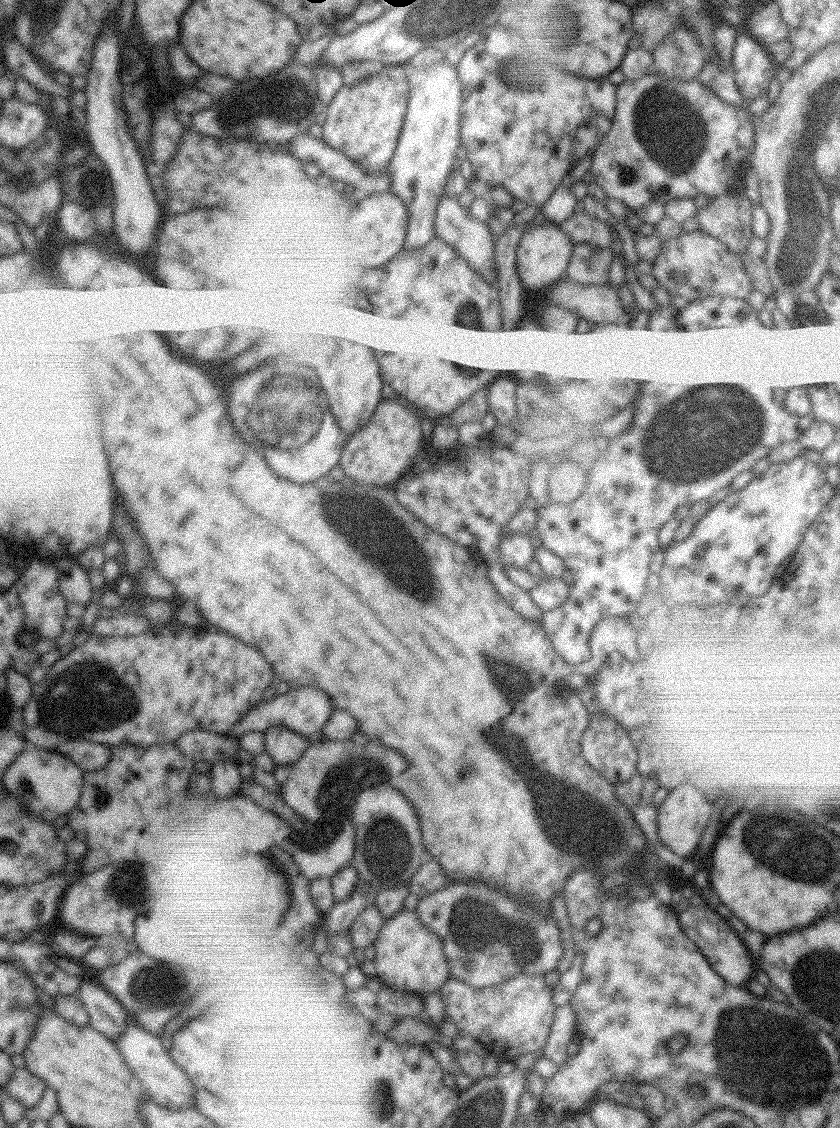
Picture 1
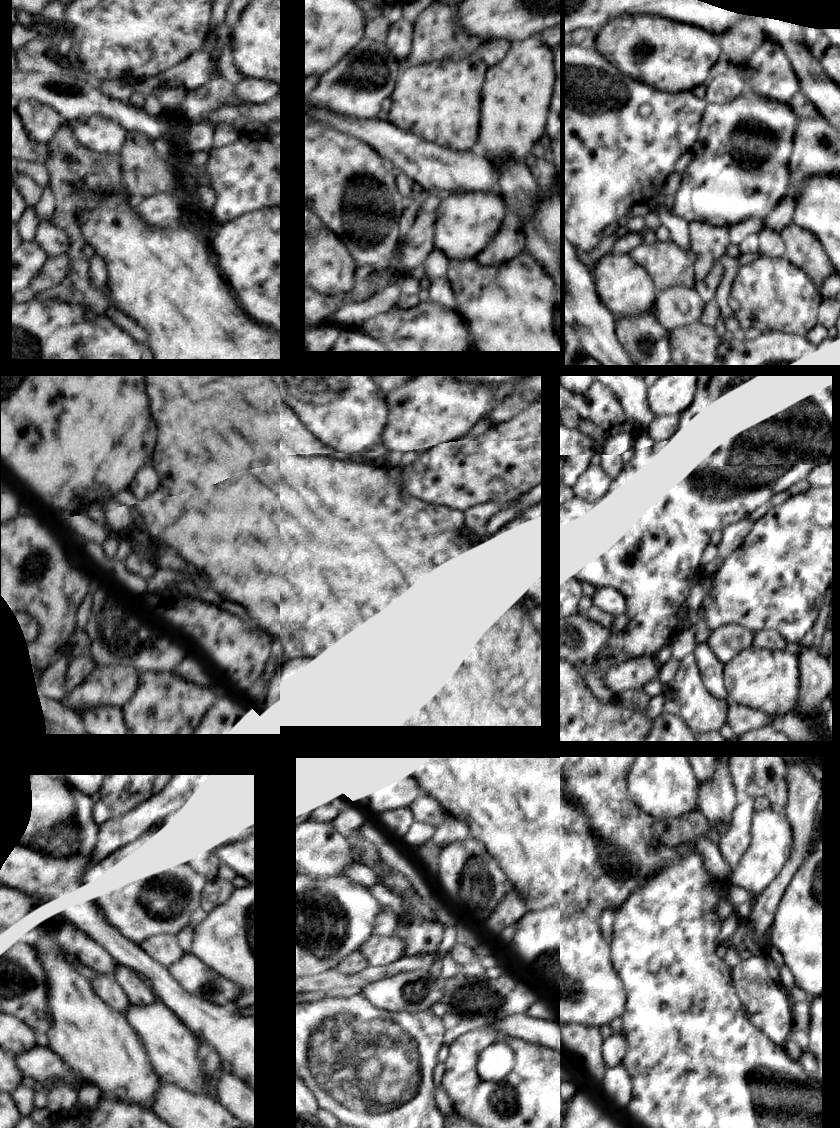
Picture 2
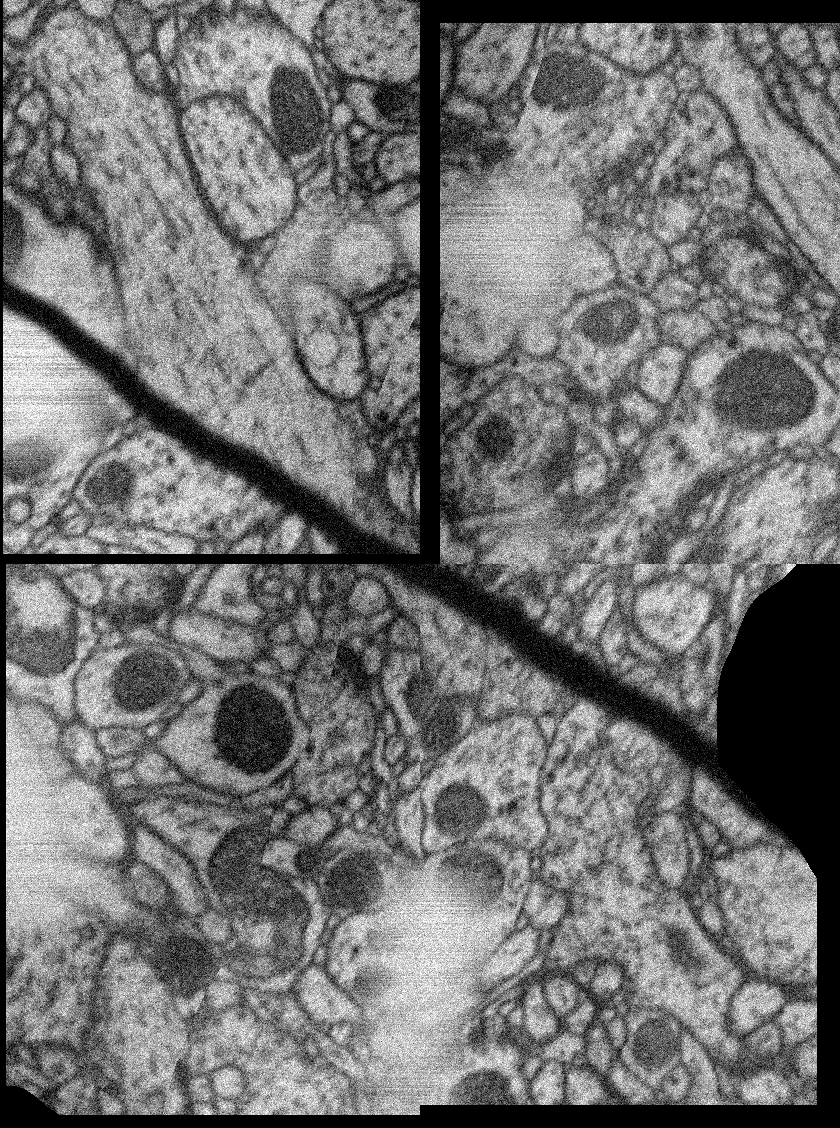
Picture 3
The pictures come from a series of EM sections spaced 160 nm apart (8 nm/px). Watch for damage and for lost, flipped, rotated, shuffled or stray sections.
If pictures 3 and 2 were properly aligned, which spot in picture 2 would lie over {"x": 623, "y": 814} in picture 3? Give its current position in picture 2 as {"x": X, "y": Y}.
{"x": 712, "y": 968}

